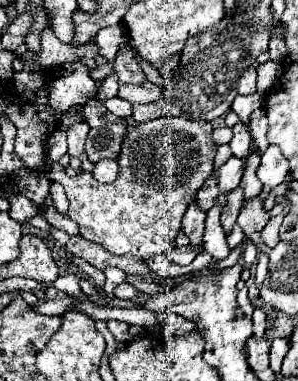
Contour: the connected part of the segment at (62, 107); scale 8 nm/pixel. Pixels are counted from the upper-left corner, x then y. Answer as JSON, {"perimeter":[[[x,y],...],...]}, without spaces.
{"perimeter":[[[77,59],[75,71],[69,77],[55,79],[47,85],[49,105],[53,111],[67,111],[75,105],[85,105],[95,95],[95,81],[89,77],[87,67]]]}

